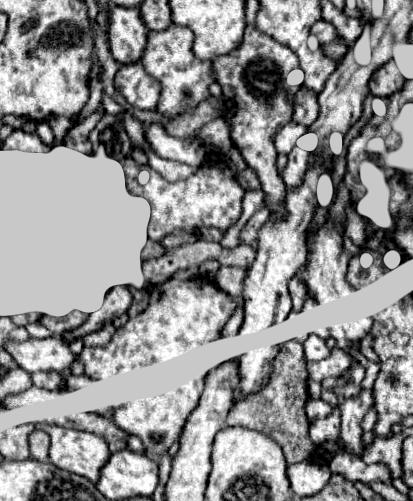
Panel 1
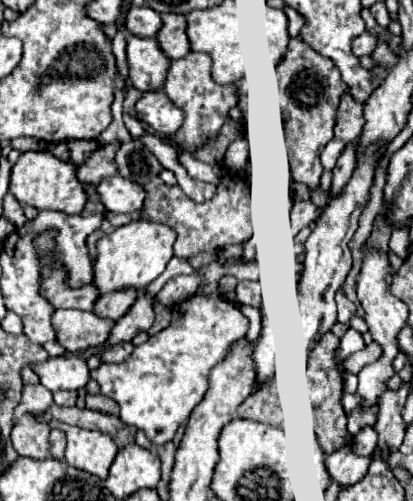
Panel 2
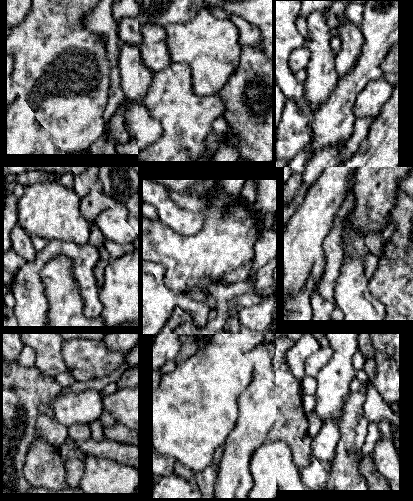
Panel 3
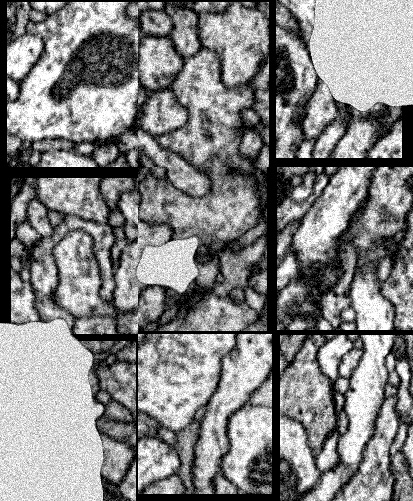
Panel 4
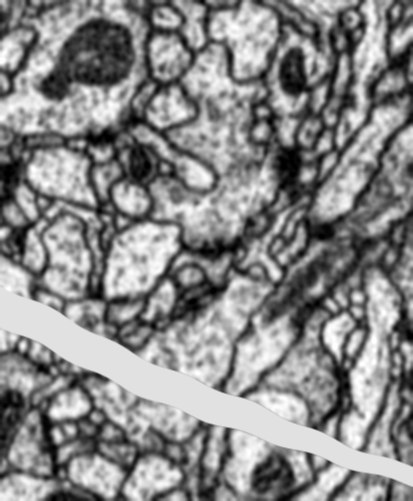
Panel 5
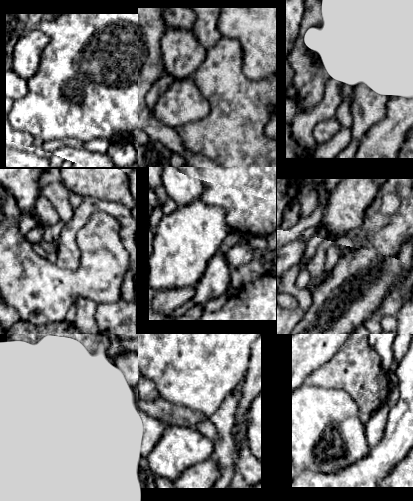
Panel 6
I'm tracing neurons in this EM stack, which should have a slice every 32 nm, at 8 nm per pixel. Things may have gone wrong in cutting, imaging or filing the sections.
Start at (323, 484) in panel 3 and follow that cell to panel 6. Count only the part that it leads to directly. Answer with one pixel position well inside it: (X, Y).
(375, 429)

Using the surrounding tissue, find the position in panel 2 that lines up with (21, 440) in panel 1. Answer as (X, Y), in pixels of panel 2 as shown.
(39, 442)

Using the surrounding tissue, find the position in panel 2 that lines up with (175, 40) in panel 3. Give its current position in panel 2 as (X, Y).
(197, 28)

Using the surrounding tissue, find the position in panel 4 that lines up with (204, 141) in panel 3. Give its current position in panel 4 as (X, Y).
(228, 130)

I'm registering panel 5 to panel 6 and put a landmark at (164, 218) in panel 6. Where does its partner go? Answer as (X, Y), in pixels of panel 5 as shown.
(116, 236)

